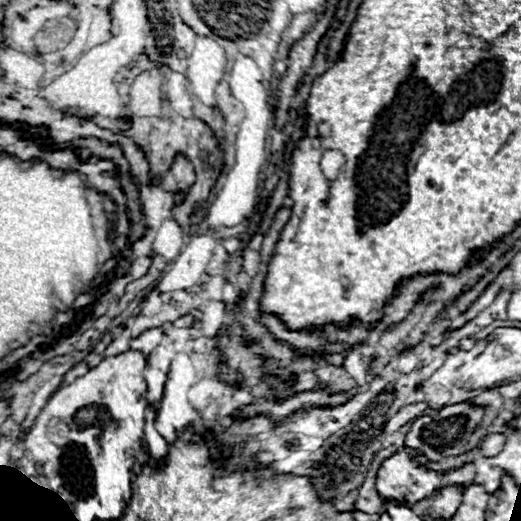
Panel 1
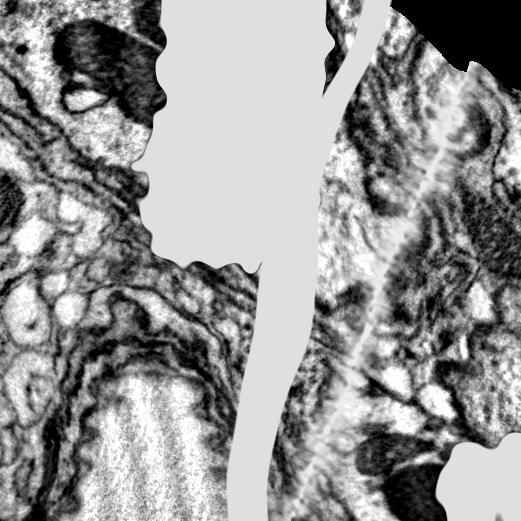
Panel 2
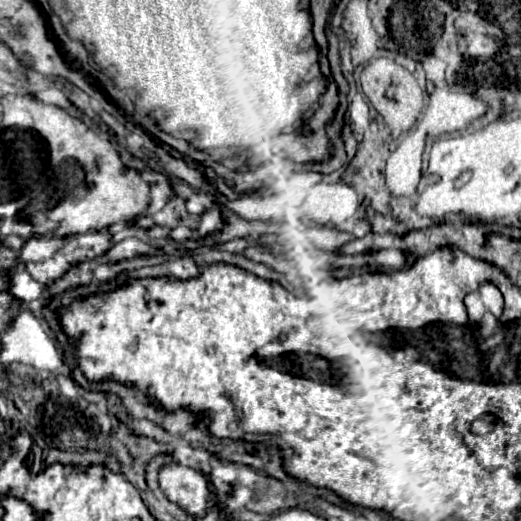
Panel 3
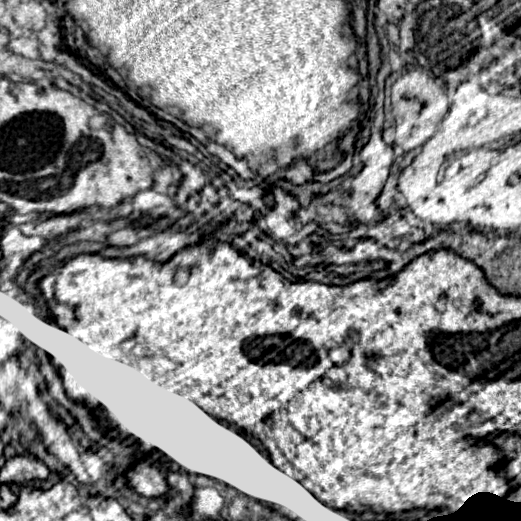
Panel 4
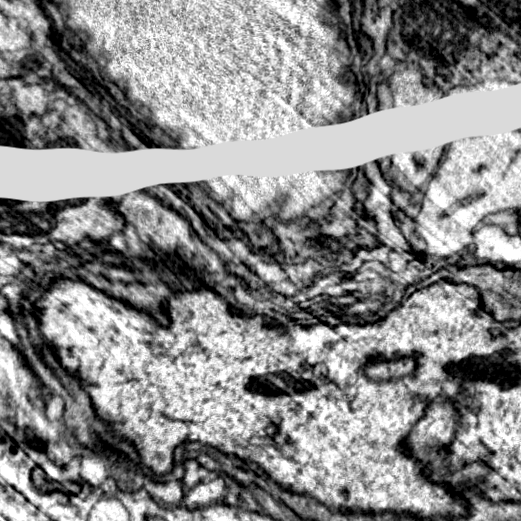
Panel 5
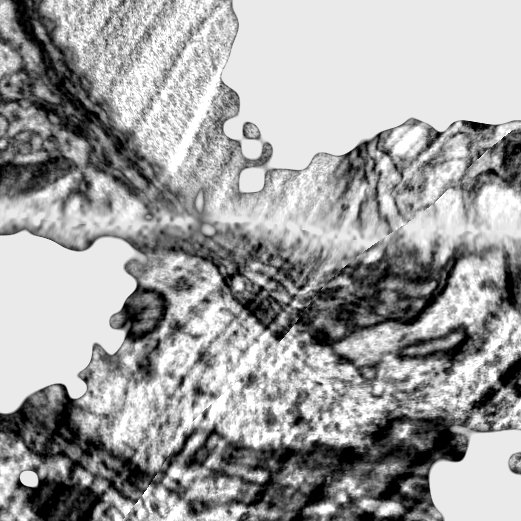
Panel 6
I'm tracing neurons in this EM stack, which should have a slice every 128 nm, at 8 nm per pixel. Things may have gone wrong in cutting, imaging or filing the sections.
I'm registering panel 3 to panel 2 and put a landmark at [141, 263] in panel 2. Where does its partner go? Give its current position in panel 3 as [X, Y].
[326, 197]

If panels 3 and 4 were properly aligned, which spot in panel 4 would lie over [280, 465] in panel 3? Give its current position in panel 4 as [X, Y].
[272, 452]

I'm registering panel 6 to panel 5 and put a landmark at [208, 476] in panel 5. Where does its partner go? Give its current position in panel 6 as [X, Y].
[222, 473]

